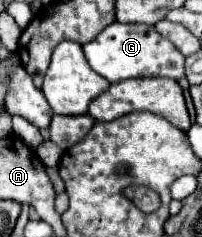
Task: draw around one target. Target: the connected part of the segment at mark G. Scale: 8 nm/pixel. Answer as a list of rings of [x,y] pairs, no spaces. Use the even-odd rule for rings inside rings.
[[[114,22],[82,48],[92,70],[104,76],[108,82],[120,82],[120,80],[142,78],[142,76],[166,76],[176,80],[184,76],[184,56],[176,50],[176,46],[172,46],[172,42],[162,38],[156,32],[156,28],[148,24]]]

